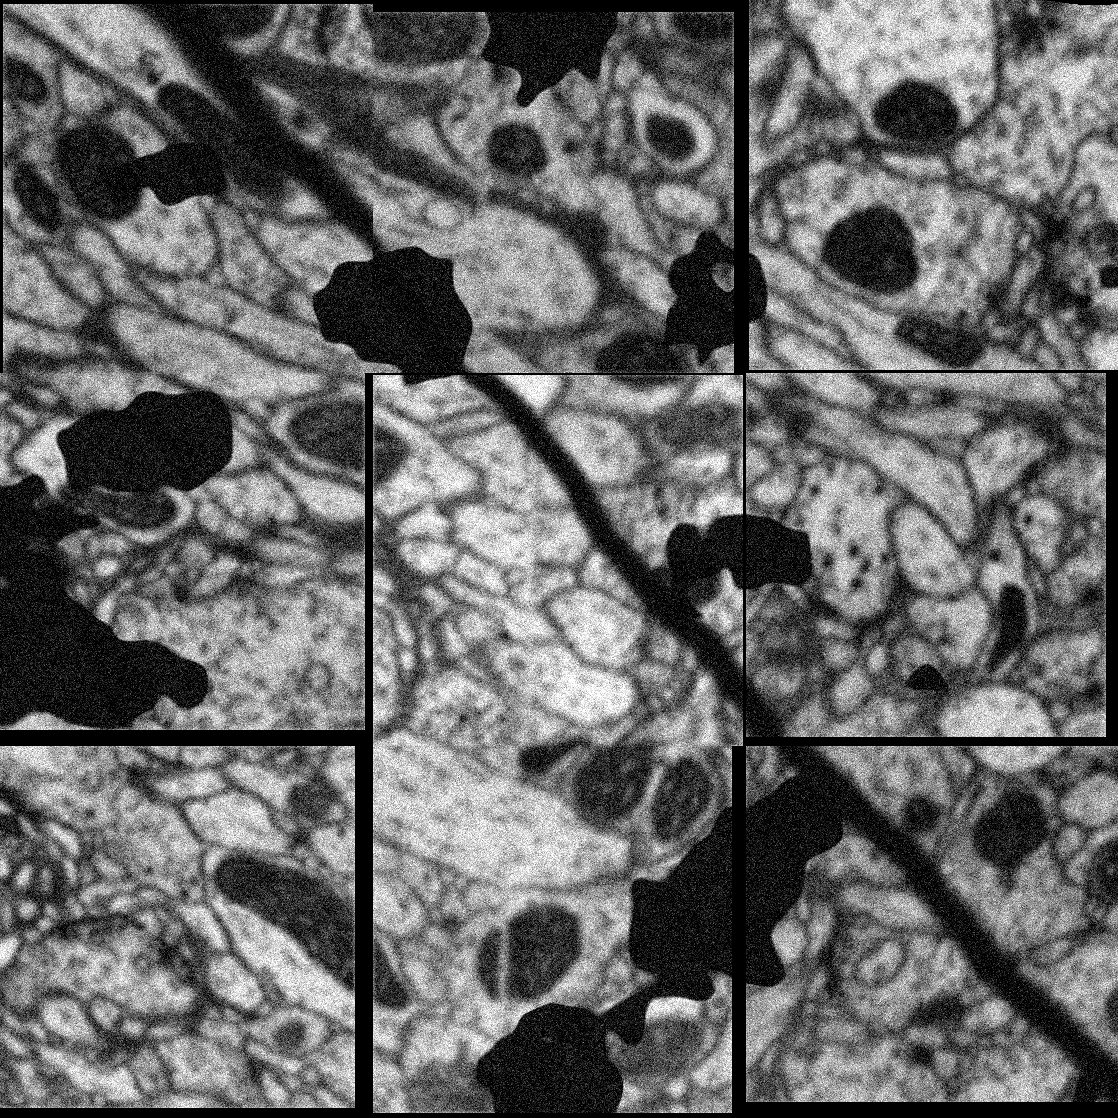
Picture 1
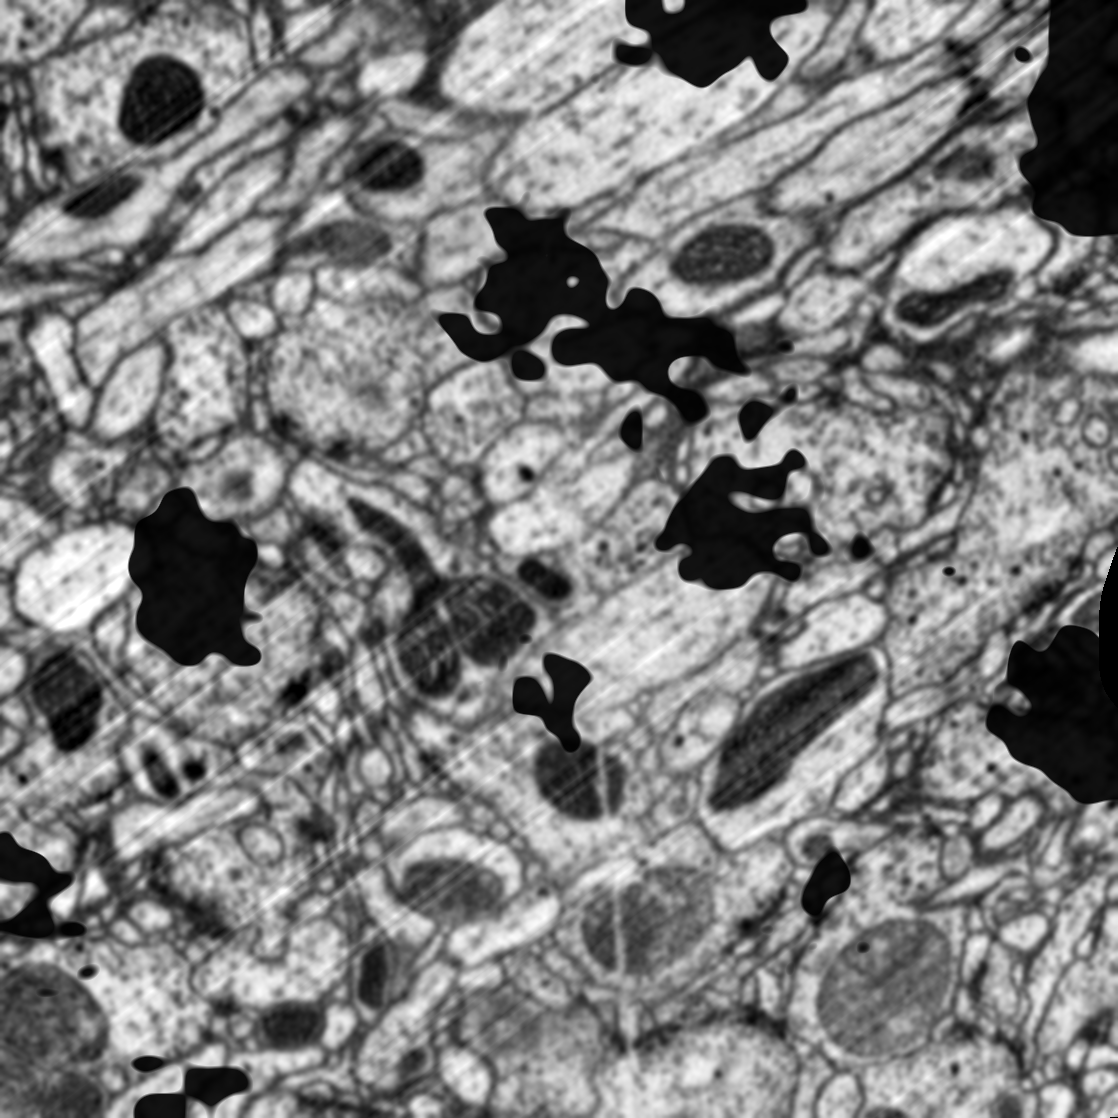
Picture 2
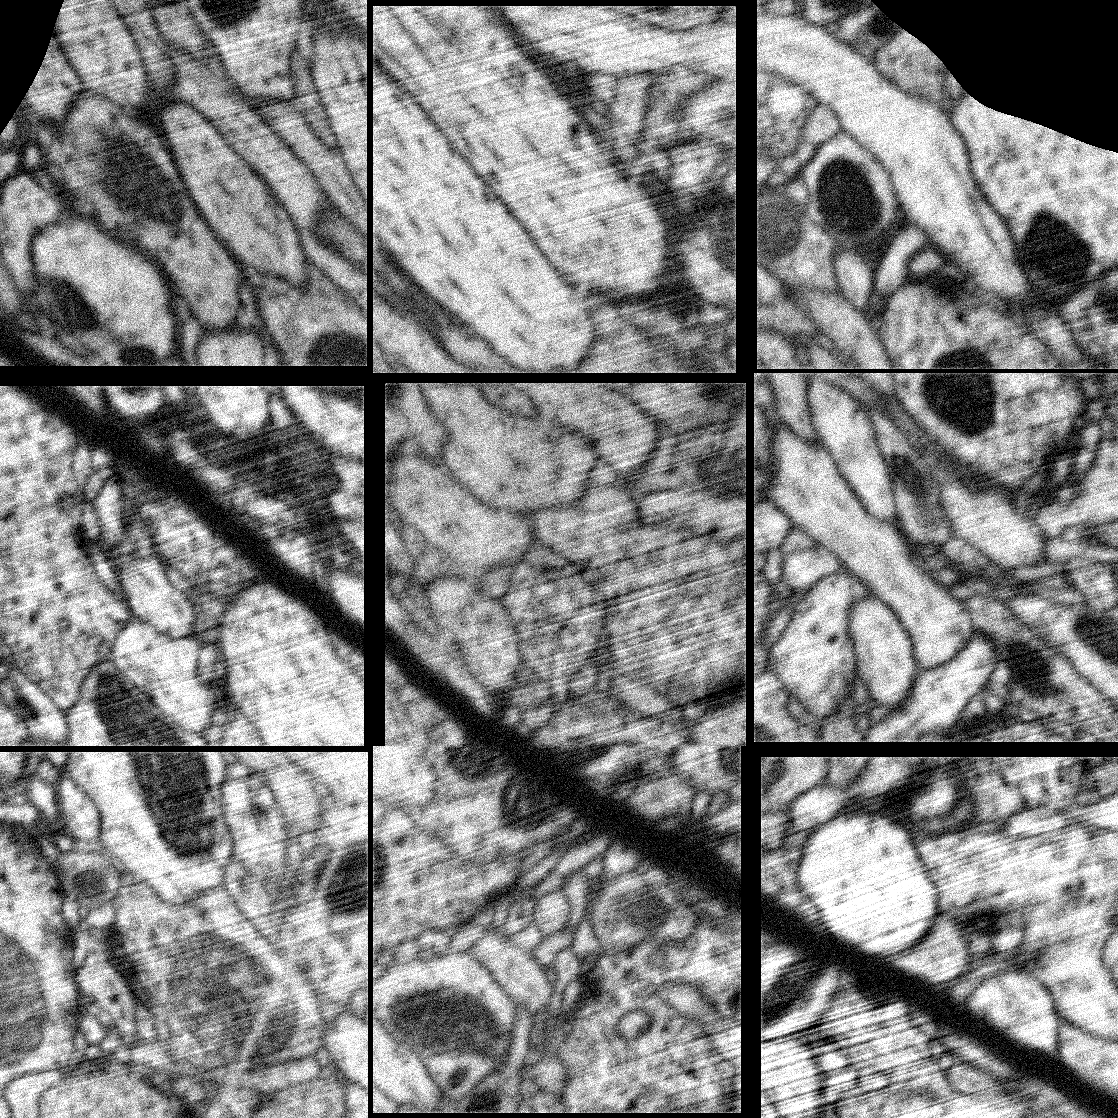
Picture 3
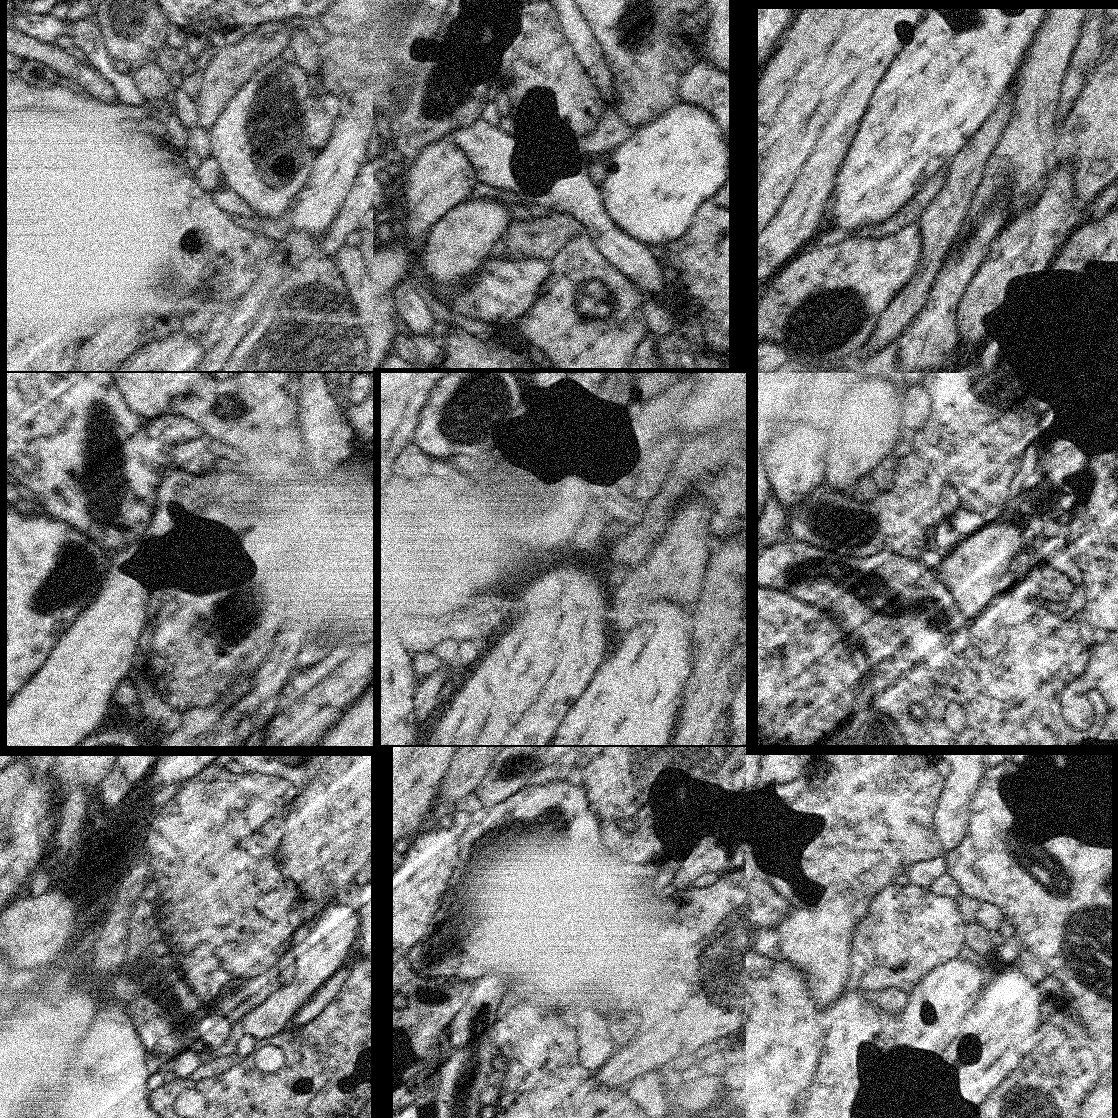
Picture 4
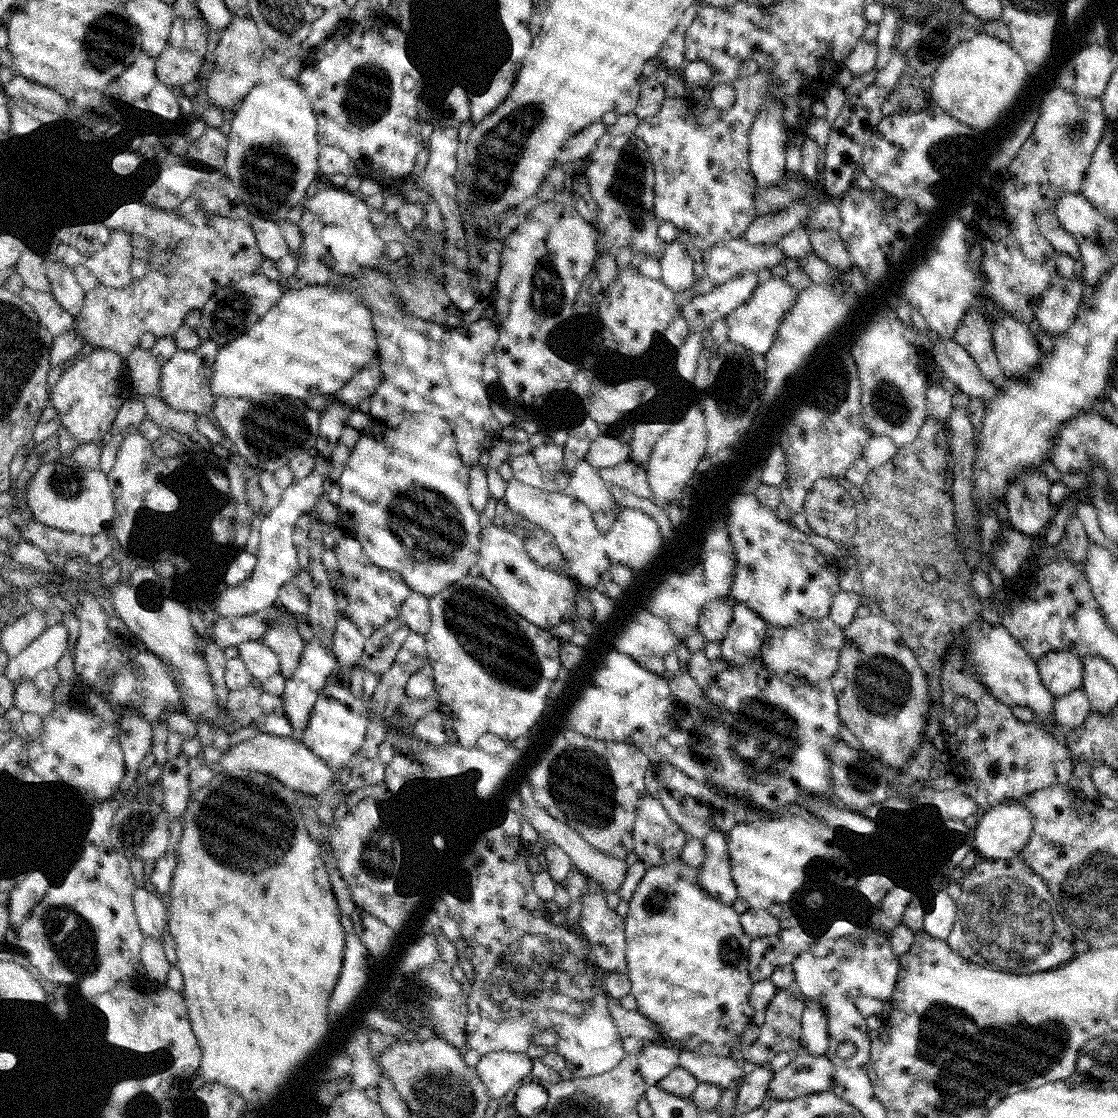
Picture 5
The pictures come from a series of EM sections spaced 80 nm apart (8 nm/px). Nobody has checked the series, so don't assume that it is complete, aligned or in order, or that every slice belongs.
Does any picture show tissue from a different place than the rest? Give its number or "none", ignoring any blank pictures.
5

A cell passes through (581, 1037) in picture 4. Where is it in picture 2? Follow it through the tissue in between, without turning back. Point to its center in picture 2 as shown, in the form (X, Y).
(985, 810)

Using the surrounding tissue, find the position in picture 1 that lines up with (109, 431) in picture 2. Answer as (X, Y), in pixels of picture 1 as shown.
(937, 578)

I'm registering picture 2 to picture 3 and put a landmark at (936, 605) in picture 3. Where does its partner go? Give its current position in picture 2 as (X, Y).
(112, 316)

